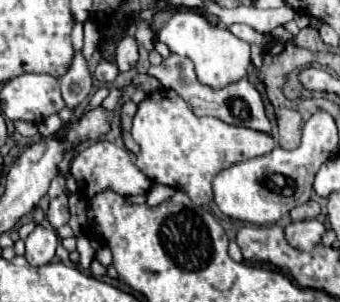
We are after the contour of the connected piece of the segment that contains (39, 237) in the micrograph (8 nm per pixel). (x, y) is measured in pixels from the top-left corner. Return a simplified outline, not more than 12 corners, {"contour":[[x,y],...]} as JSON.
{"contour":[[36,225],[28,235],[26,261],[42,267],[52,261],[58,235]]}

